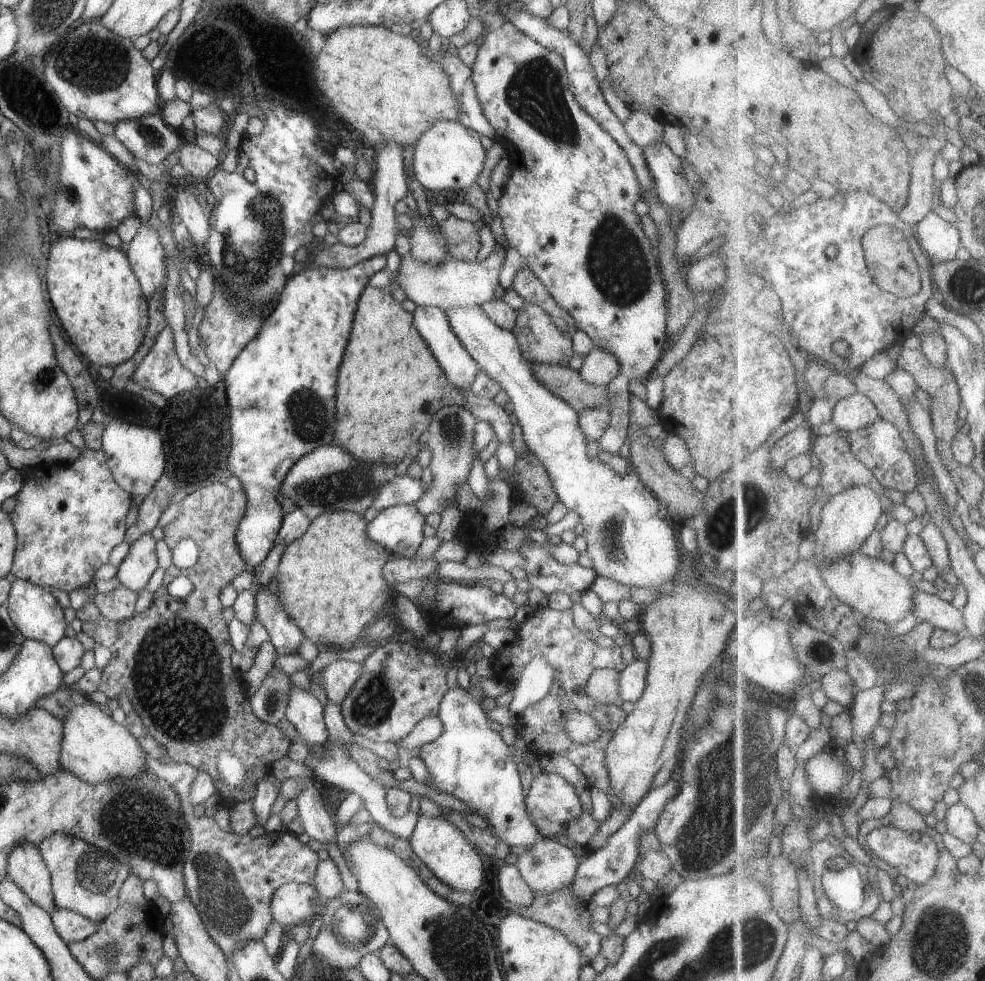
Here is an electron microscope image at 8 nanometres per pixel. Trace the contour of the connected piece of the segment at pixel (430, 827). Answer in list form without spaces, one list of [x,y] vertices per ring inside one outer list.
[[[420,813],[418,816],[418,826],[409,836],[412,852],[424,862],[432,871],[432,874],[444,882],[450,888],[456,890],[476,890],[484,882],[484,872],[482,868],[482,858],[472,844],[470,844],[463,832],[453,823],[444,818],[432,818]]]

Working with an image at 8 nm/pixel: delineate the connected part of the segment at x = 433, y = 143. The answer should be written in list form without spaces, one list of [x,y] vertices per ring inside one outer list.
[[[440,120],[422,133],[415,146],[412,164],[416,180],[428,190],[457,190],[472,186],[486,166],[486,151],[482,146],[481,134],[466,128],[459,122]]]

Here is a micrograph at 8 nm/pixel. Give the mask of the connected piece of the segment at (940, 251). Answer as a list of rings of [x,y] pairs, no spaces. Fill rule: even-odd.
[[[932,212],[916,227],[922,246],[934,264],[958,258],[963,236],[954,219],[946,220],[940,214]]]

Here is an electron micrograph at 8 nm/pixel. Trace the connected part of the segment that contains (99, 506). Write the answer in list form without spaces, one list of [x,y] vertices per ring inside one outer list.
[[[90,449],[84,450],[78,453],[75,462],[62,462],[59,463],[42,463],[34,466],[25,471],[25,477],[22,483],[22,488],[16,494],[16,506],[14,511],[9,514],[12,524],[14,524],[15,532],[17,534],[17,545],[16,552],[14,552],[14,558],[12,563],[11,572],[16,576],[17,579],[26,580],[26,582],[31,582],[32,584],[48,588],[60,588],[64,592],[72,592],[72,590],[78,590],[80,586],[88,584],[94,578],[96,570],[100,566],[108,563],[108,556],[110,556],[112,550],[118,546],[122,541],[124,541],[124,536],[126,534],[126,514],[128,514],[128,509],[131,506],[131,496],[128,492],[124,492],[122,488],[114,482],[110,468],[106,464],[106,458],[104,451],[102,449],[98,451],[93,451]]]

